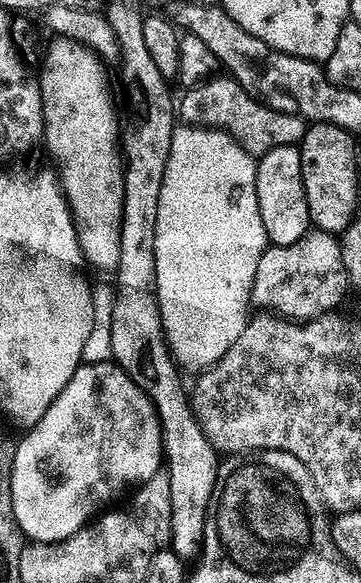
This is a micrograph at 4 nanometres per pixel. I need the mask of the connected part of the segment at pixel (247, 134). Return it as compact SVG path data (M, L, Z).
M229 74L211 75L201 84L193 84L185 89L176 104L176 112L181 123L198 128L216 128L226 132L252 157L268 154L268 150L276 150L276 146L301 145L306 133L307 121L296 113L284 113L272 109L254 96L246 92L244 86Z

